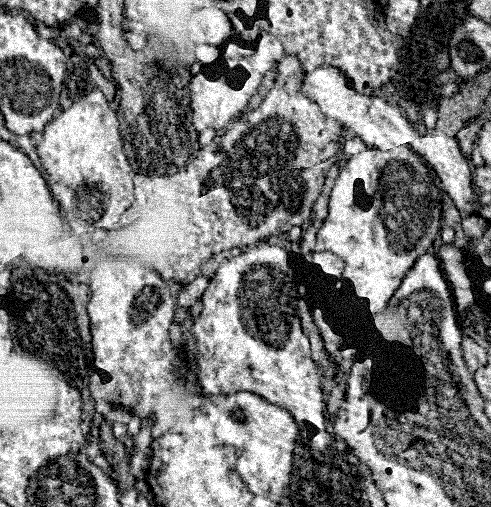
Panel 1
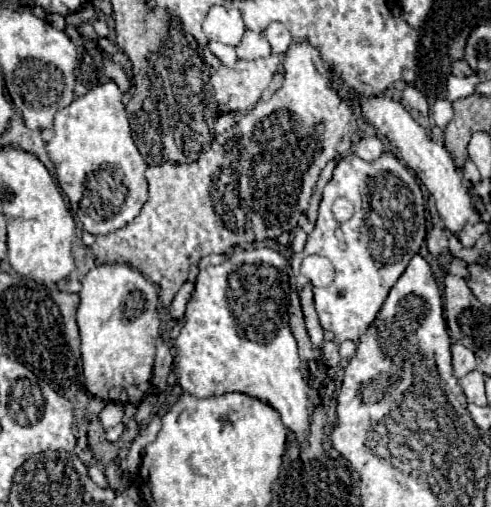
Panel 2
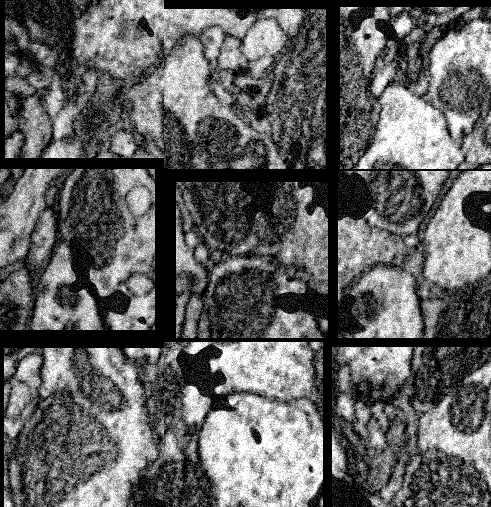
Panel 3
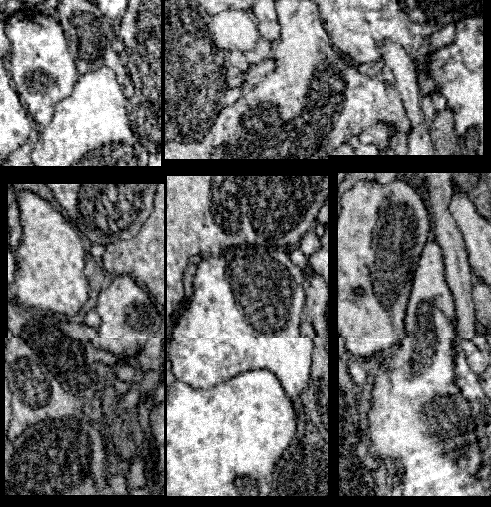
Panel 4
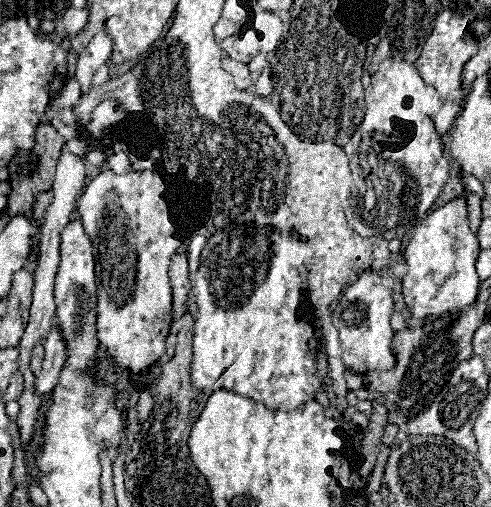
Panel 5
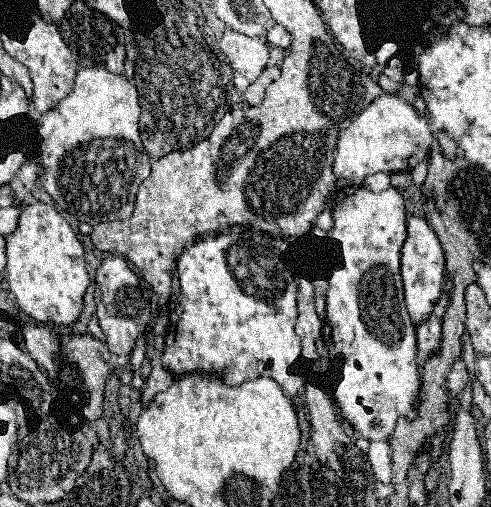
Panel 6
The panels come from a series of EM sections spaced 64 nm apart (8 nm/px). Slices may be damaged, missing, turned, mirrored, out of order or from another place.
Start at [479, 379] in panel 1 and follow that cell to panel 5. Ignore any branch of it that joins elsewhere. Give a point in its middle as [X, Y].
[14, 389]

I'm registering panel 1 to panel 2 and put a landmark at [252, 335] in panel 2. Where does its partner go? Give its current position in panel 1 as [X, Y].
[264, 330]

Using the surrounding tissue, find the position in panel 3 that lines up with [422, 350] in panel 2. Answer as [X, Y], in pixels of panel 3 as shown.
[71, 359]

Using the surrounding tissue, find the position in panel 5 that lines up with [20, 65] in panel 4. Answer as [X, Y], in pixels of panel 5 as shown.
[461, 80]

